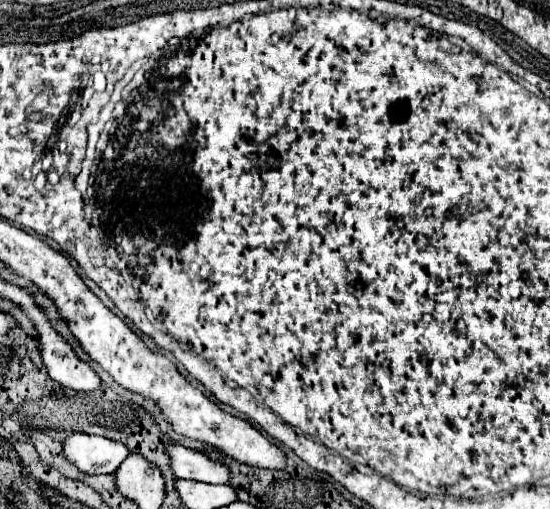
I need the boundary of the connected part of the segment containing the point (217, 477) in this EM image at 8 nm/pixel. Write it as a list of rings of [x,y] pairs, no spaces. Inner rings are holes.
[[[170,445],[170,459],[174,475],[180,479],[194,479],[204,483],[228,483],[230,469],[222,461],[214,461],[206,451]]]

